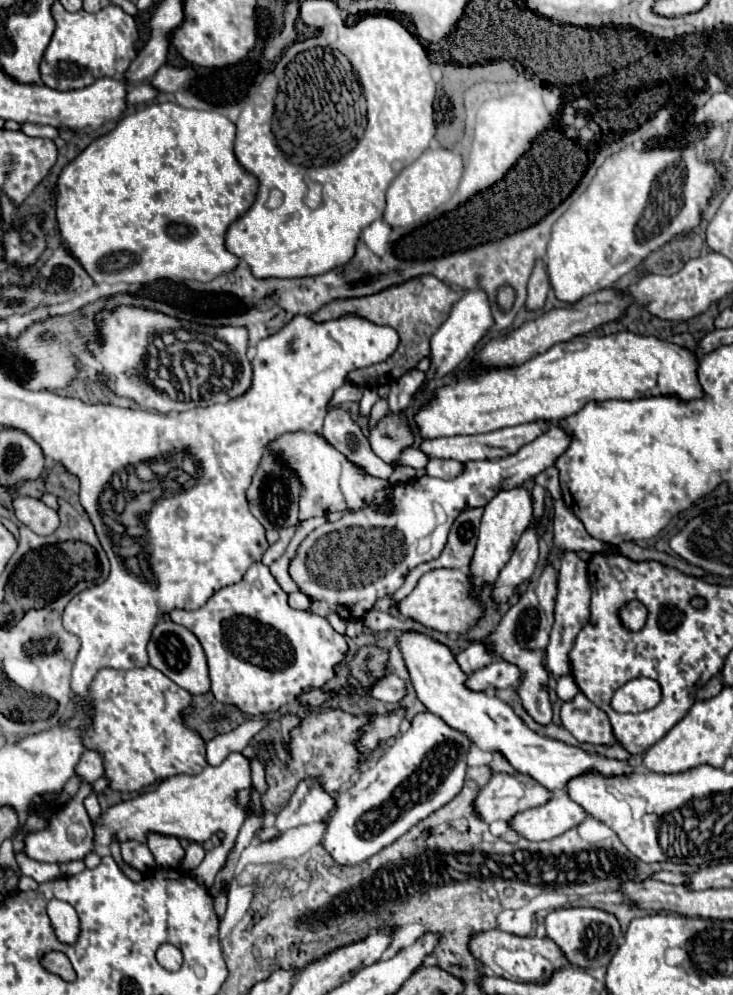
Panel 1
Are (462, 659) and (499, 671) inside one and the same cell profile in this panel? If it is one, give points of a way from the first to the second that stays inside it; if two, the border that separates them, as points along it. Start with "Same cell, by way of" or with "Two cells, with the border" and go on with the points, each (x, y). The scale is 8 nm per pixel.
Two cells, with the border (468, 675), (471, 675), (473, 672), (476, 672), (481, 668), (484, 668), (487, 664), (491, 664), (491, 662), (494, 662), (495, 660)

